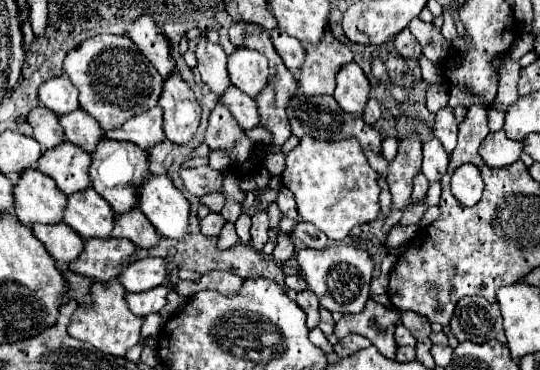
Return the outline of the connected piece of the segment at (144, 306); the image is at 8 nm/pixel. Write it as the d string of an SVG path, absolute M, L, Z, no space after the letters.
M173 271L173 273L171 273L171 285L169 285L169 287L159 285L159 287L151 289L151 291L127 293L125 299L127 299L127 303L129 303L131 313L135 313L135 315L139 315L139 317L145 317L145 315L149 315L149 313L159 313L161 307L163 307L165 301L167 301L167 293L173 289L173 285L175 285L177 279L179 279L179 277L177 277L177 273Z

